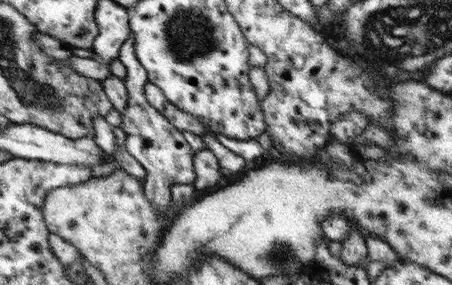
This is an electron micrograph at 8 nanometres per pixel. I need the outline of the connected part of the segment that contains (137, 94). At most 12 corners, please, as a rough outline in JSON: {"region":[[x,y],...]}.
{"region":[[134,37],[120,59],[130,106],[128,150],[148,169],[155,208],[176,211],[172,186],[198,180],[197,152],[150,104]]}

